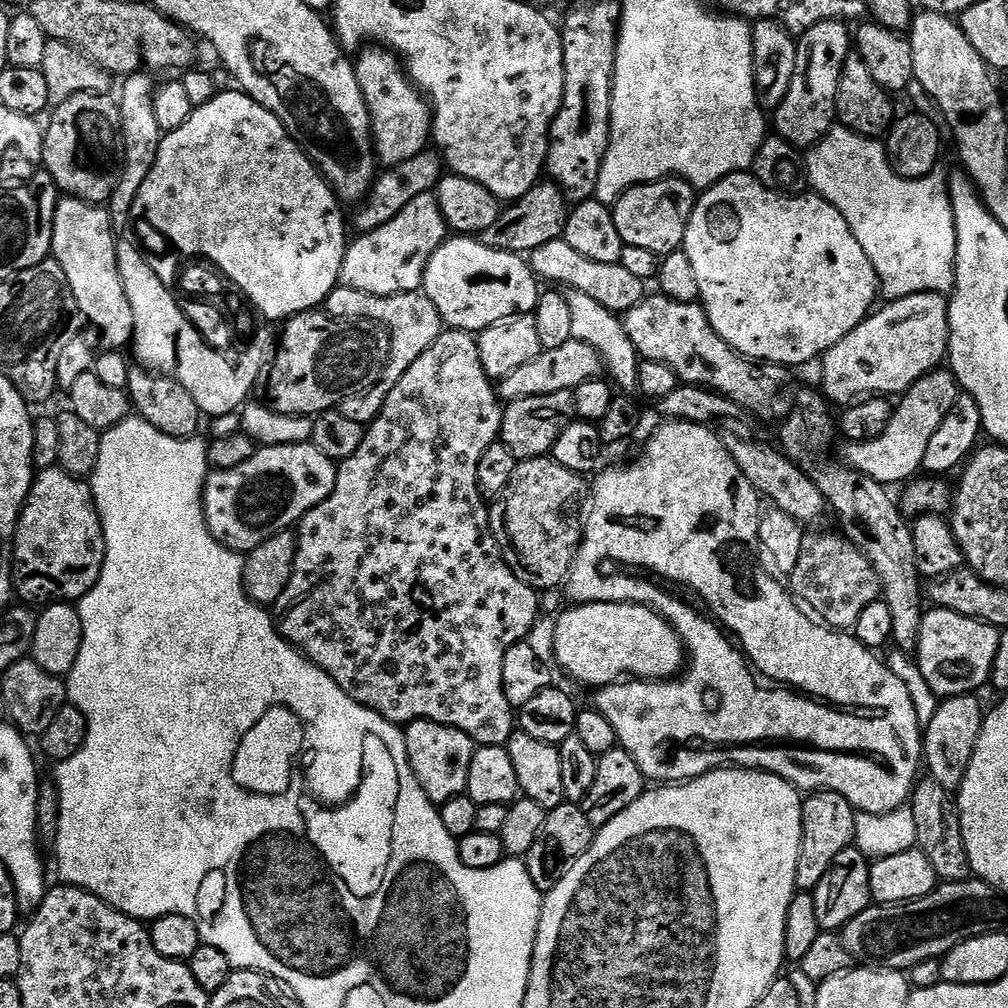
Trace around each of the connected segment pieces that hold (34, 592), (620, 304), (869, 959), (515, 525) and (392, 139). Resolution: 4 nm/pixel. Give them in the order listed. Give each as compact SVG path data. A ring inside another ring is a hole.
M63 468L35 473L32 489L10 545L12 586L25 605L78 602L98 582L104 565L104 528L92 497L91 483L70 475Z
M563 238L546 242L546 246L538 246L538 250L530 254L530 263L532 271L541 281L553 280L556 283L553 285L582 290L582 294L594 298L594 302L617 314L629 312L634 306L638 306L638 302L642 302L646 295L646 281L626 270L626 266L594 262L594 258L586 258L586 254L578 254L578 250L574 250L574 246L570 246Z
M979 878L949 880L937 883L936 889L930 894L905 904L869 906L865 912L858 914L858 918L854 918L846 925L839 933L839 938L857 965L911 970L918 962L936 960L946 955L964 940L987 932L1001 931L1005 927L1003 903L1005 904L1005 901L1001 899L996 889L991 888L985 880Z
M551 455L539 456L533 460L519 461L510 478L508 488L504 491L502 503L504 503L504 528L508 531L508 540L512 548L517 552L515 563L518 565L518 575L522 582L530 587L543 590L543 588L556 588L568 579L568 572L572 568L573 553L569 550L575 549L578 544L577 537L572 537L572 527L577 527L578 520L572 515L576 512L576 499L583 497L586 492L585 477L574 470L566 470L558 461L552 459Z
M368 46L360 54L360 57L355 57L354 67L358 86L362 90L364 101L368 107L368 115L372 118L374 155L381 165L395 166L401 164L429 147L432 134L432 109L420 89L409 80L407 71L402 67L395 52L383 46Z

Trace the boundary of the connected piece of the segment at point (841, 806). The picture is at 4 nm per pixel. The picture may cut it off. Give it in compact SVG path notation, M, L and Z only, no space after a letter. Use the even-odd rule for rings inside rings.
M819 791L811 793L803 801L800 817L804 823L804 837L800 843L800 861L796 867L796 882L801 889L815 889L816 883L826 870L842 854L842 850L853 847L856 838L856 818L852 804L837 792Z

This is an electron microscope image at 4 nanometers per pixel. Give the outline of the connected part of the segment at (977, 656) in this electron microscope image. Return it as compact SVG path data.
M932 608L923 613L919 626L915 659L922 677L936 698L966 696L989 683L995 652L998 650L1001 629L980 620L971 620L950 610Z

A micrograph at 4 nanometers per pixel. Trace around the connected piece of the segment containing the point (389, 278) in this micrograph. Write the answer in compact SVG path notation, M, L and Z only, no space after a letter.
M432 192L418 194L414 202L390 222L384 226L378 226L378 230L357 235L356 241L349 243L344 249L344 261L340 271L340 279L345 285L354 290L362 290L362 294L374 294L375 296L397 296L400 292L419 292L424 282L424 271L428 268L428 260L438 250L449 235L448 223L444 221L444 215L440 204L436 201Z

